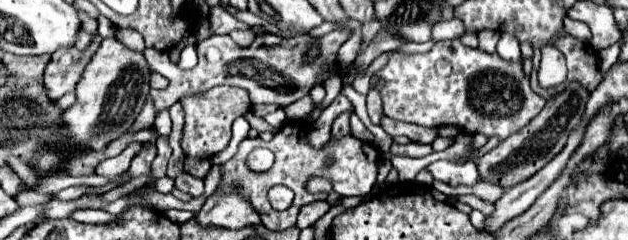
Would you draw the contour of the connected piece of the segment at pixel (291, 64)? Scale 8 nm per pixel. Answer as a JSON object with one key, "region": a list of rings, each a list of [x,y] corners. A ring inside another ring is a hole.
{"region":[[[336,29],[324,37],[318,39],[320,43],[320,57],[312,65],[304,65],[304,53],[308,49],[310,37],[294,37],[294,39],[276,39],[276,35],[262,35],[256,37],[256,41],[250,47],[238,47],[228,35],[212,35],[206,41],[198,43],[198,65],[190,71],[180,69],[178,65],[172,65],[166,51],[146,49],[144,57],[152,71],[164,75],[170,83],[166,89],[152,89],[150,99],[154,103],[156,113],[170,109],[176,101],[180,101],[186,93],[200,93],[214,85],[238,85],[250,93],[250,101],[256,103],[276,103],[278,107],[286,107],[304,95],[310,93],[310,89],[316,85],[316,75],[334,75],[338,73],[336,61],[338,61],[338,47],[348,41],[350,31],[348,29]]]}

